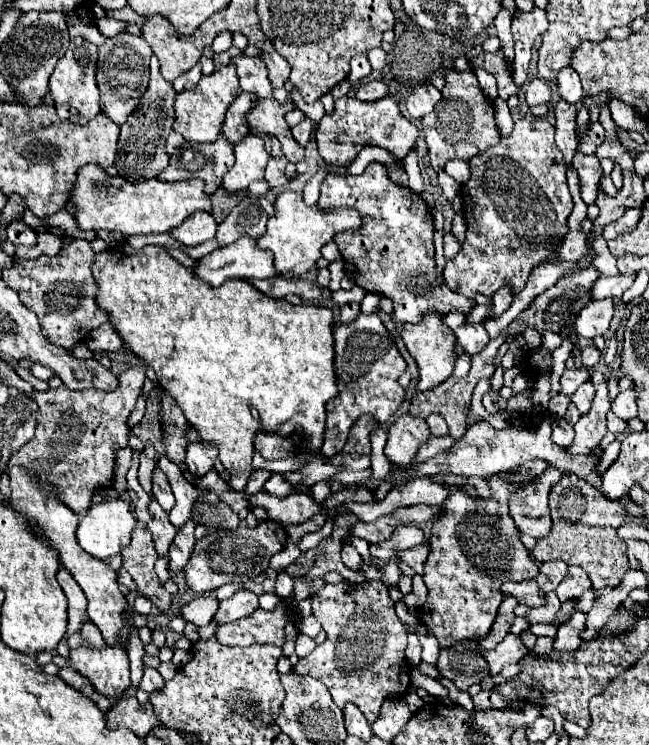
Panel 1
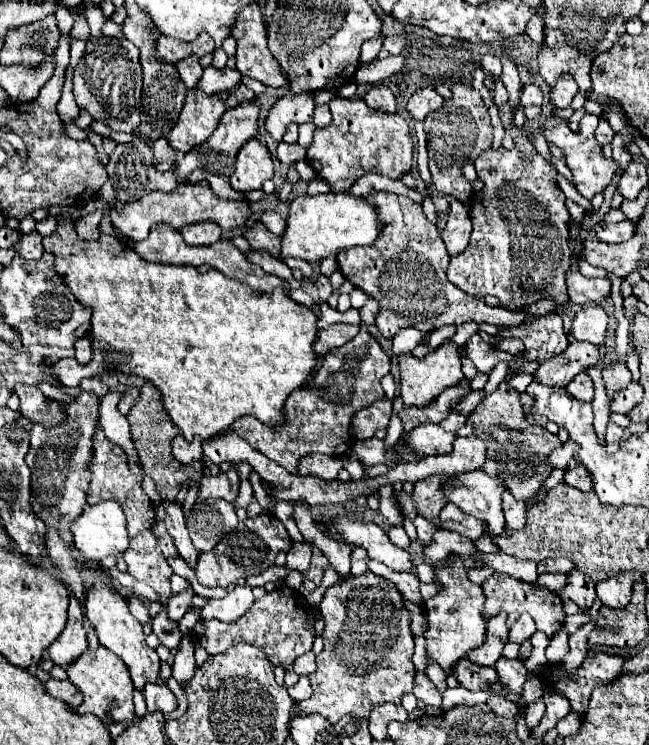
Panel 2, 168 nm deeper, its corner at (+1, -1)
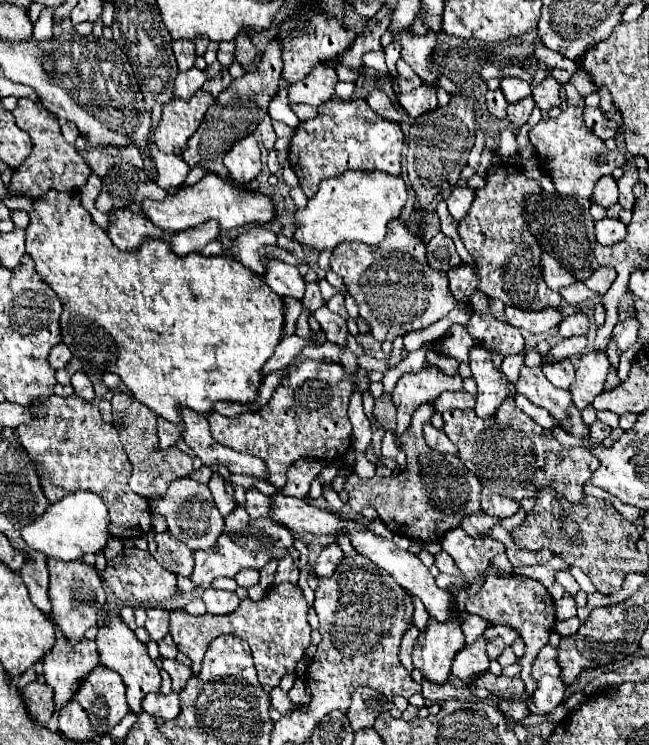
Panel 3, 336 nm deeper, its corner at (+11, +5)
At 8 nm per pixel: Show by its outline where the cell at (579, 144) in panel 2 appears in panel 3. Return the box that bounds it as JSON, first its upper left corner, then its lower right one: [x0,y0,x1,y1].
[528,90,618,198]

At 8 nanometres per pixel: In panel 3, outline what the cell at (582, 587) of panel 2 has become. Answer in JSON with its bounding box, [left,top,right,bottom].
[556,592,576,620]

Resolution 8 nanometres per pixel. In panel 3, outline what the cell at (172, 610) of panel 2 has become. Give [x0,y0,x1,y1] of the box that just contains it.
[146,606,170,640]

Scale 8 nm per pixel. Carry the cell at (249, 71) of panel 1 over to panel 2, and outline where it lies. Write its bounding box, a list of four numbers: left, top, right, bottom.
[198,66,242,94]

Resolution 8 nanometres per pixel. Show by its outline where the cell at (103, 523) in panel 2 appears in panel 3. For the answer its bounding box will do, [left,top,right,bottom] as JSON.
[22,492,108,560]

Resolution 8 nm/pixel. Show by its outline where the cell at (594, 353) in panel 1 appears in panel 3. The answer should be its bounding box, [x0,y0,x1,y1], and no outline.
[542,336,588,364]

